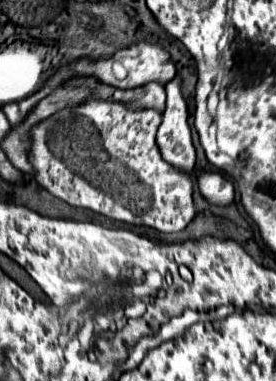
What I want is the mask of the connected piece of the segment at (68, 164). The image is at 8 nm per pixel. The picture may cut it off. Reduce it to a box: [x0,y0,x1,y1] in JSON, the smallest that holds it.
[30,99,196,233]

